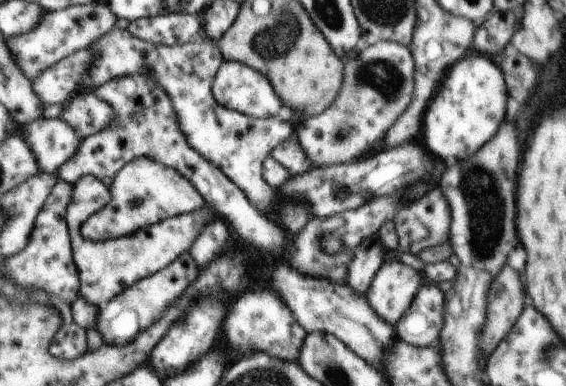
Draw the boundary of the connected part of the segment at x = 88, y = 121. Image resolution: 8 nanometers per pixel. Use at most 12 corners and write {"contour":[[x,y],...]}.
{"contour":[[93,91],[63,103],[60,119],[80,140],[113,124],[114,110]]}

